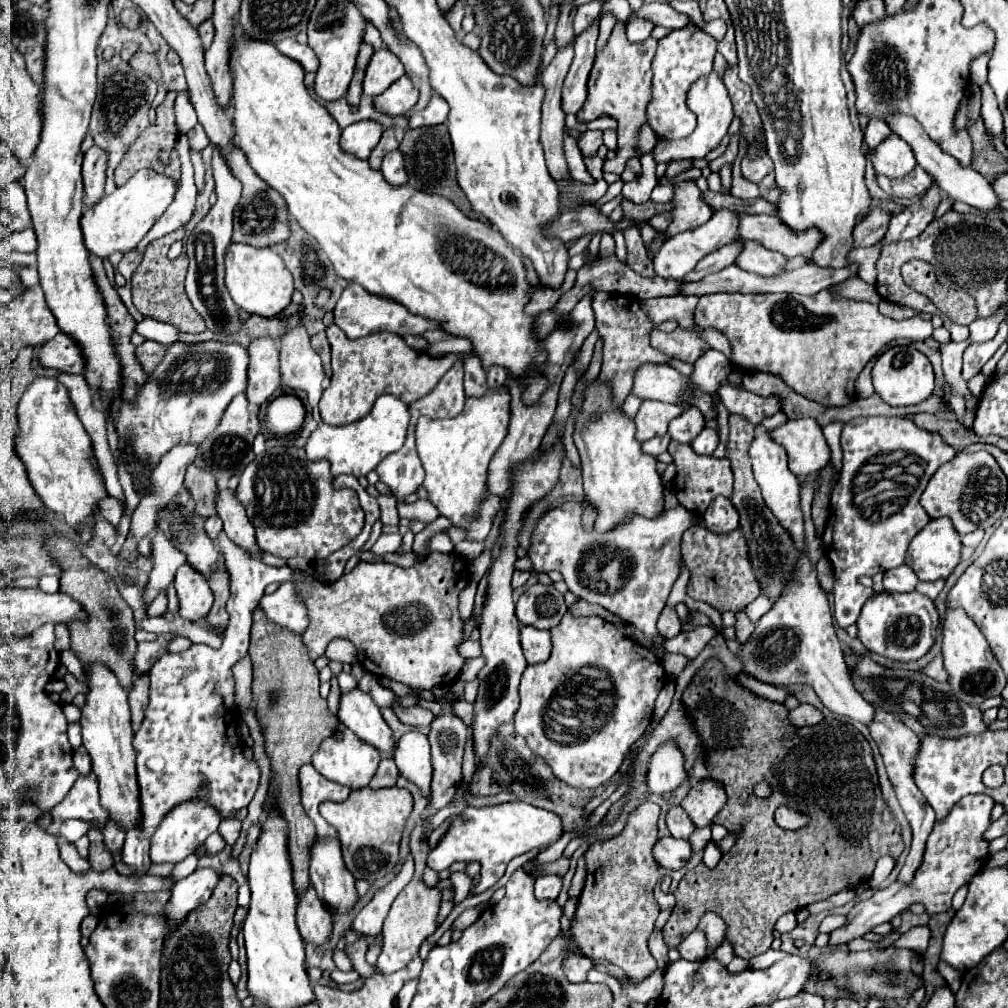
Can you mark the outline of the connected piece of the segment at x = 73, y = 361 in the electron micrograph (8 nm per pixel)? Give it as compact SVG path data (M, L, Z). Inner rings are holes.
M58 333L54 339L46 341L36 359L42 367L62 373L74 375L84 371L84 357L80 353L80 347L66 333Z

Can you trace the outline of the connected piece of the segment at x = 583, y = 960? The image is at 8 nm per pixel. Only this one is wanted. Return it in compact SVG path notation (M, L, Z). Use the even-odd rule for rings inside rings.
M566 953L566 957L563 961L563 971L566 974L566 978L571 983L581 983L586 980L587 972L594 968L608 973L608 969L602 964L595 965L594 961L586 957L579 957L573 953Z

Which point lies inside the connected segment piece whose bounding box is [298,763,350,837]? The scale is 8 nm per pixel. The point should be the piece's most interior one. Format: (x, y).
(315, 788)

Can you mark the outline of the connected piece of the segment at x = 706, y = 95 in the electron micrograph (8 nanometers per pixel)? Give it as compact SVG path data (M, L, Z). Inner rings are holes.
M712 71L708 77L700 77L692 83L688 97L686 97L686 105L698 119L696 129L686 139L676 139L676 141L670 141L670 143L658 143L654 147L654 157L656 157L658 163L670 161L670 159L704 159L706 153L710 153L722 141L722 137L728 133L728 127L734 119L728 91L724 89L724 83L722 83L722 79L718 77L716 71Z

